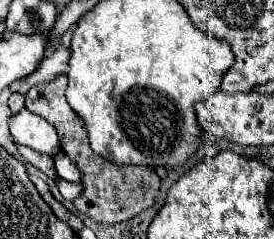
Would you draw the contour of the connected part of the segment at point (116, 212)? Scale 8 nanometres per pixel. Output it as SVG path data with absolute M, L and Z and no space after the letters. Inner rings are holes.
M57 75L49 83L31 87L29 93L25 95L25 107L41 115L43 119L47 119L57 129L61 149L79 165L83 173L81 183L85 191L79 199L73 201L75 209L79 213L85 213L97 223L121 223L135 217L143 209L151 207L159 193L159 181L161 181L159 175L147 165L115 165L109 159L103 159L101 155L97 155L89 145L83 119L69 107L65 99L65 89L67 89L67 75Z

